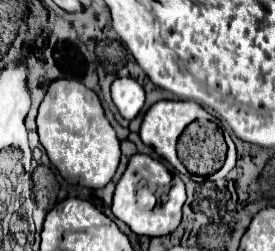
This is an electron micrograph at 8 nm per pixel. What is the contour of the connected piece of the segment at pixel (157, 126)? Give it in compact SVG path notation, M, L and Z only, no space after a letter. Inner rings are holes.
M160 100L144 116L140 138L144 144L152 146L166 162L180 174L188 174L185 166L176 156L176 142L182 130L200 118L212 120L212 114L206 112L200 104L188 100Z

